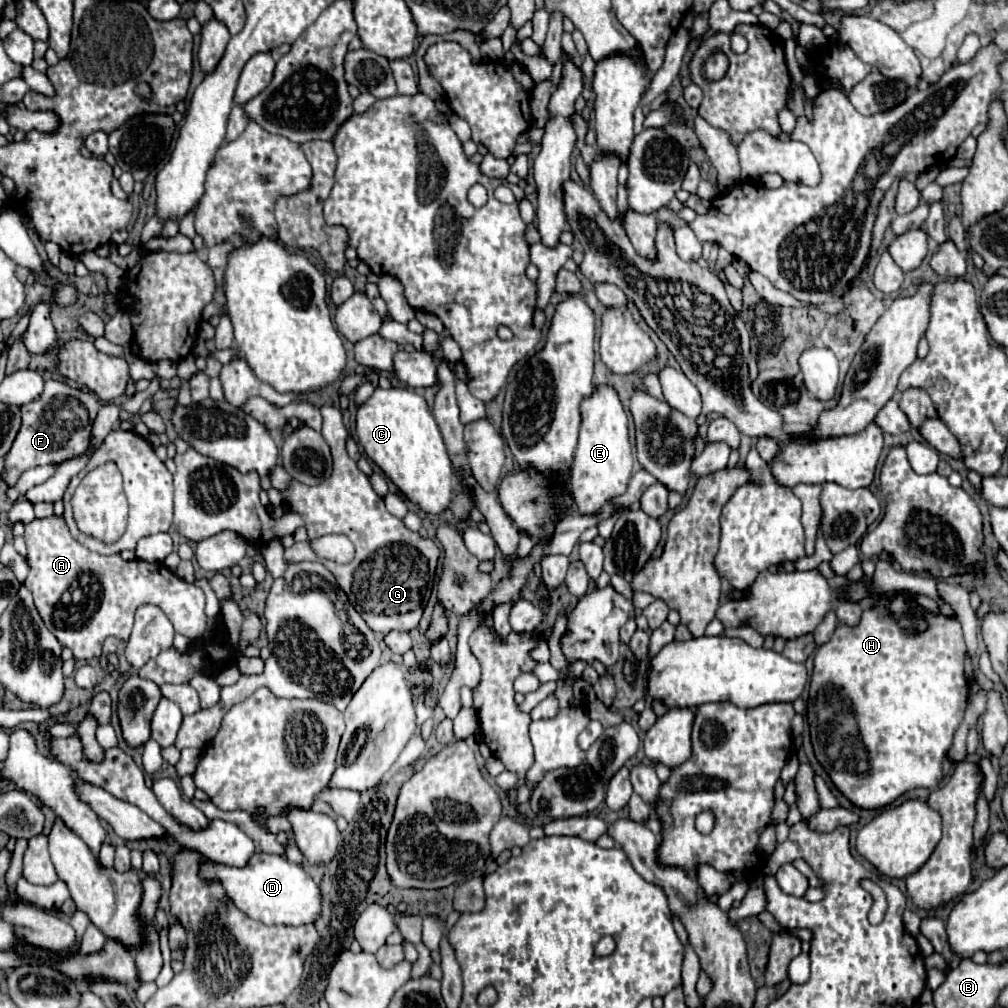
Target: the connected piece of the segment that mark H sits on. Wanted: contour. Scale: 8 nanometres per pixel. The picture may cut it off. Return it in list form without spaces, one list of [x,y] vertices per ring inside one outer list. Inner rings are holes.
[[[880,596],[874,606],[870,610],[866,610],[862,614],[862,620],[856,628],[844,626],[840,624],[832,638],[820,646],[820,650],[814,656],[814,672],[812,672],[812,684],[810,684],[810,698],[808,698],[808,724],[810,724],[810,736],[812,736],[812,746],[814,746],[814,754],[818,758],[818,762],[822,764],[822,768],[826,770],[826,774],[830,776],[830,780],[834,782],[834,786],[858,808],[864,810],[876,810],[876,808],[884,808],[888,804],[892,804],[896,798],[900,798],[904,792],[914,790],[914,788],[936,788],[942,784],[942,760],[946,758],[950,746],[952,746],[952,738],[956,728],[960,726],[962,718],[964,718],[964,710],[966,710],[966,702],[968,702],[968,680],[964,678],[964,638],[962,638],[962,628],[960,622],[954,622],[954,618],[948,616],[934,616],[928,610],[918,608],[916,612],[924,612],[928,618],[928,630],[922,634],[904,634],[898,624],[886,614],[886,606],[888,602],[884,600],[884,596]]]

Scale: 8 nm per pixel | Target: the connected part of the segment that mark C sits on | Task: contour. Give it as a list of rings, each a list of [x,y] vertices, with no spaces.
[[[376,388],[372,398],[358,408],[356,436],[364,452],[382,472],[426,514],[442,514],[450,506],[454,474],[440,428],[426,400],[408,388]]]

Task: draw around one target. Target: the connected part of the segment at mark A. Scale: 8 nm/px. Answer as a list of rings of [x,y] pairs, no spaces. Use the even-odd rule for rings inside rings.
[[[48,516],[26,524],[28,544],[28,578],[26,588],[34,596],[48,630],[62,646],[68,646],[78,660],[92,660],[100,656],[100,648],[108,636],[120,640],[130,638],[132,616],[140,604],[156,604],[170,618],[178,634],[188,638],[204,636],[204,592],[196,584],[180,580],[164,564],[150,564],[144,560],[124,562],[118,554],[100,556],[78,544],[64,522],[64,518]]]

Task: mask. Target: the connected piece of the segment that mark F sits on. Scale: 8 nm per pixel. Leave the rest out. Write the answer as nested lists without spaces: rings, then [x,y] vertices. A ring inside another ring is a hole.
[[[46,380],[44,394],[40,396],[40,400],[30,402],[22,408],[22,426],[14,440],[12,450],[6,454],[2,480],[8,486],[14,486],[22,476],[22,472],[26,472],[28,468],[44,464],[60,466],[66,460],[88,454],[92,438],[92,422],[98,414],[98,408],[100,402],[92,392],[72,388],[58,380]],[[70,426],[80,428],[74,428],[74,432],[70,432]]]

